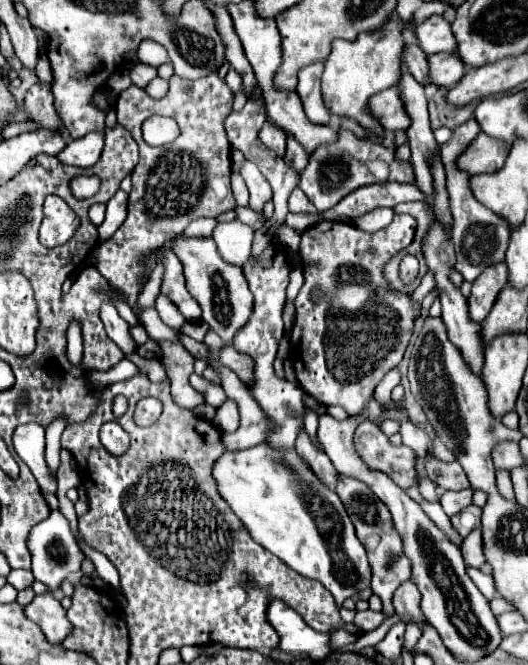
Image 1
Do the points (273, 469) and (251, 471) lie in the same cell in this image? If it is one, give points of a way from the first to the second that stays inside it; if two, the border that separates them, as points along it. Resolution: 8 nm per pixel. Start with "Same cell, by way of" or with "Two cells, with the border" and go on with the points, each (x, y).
Same cell, by way of (262, 466)

